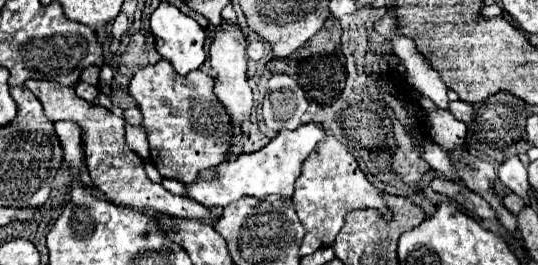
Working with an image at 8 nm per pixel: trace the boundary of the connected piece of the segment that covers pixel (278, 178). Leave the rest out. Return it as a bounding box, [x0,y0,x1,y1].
[185,122,327,208]

